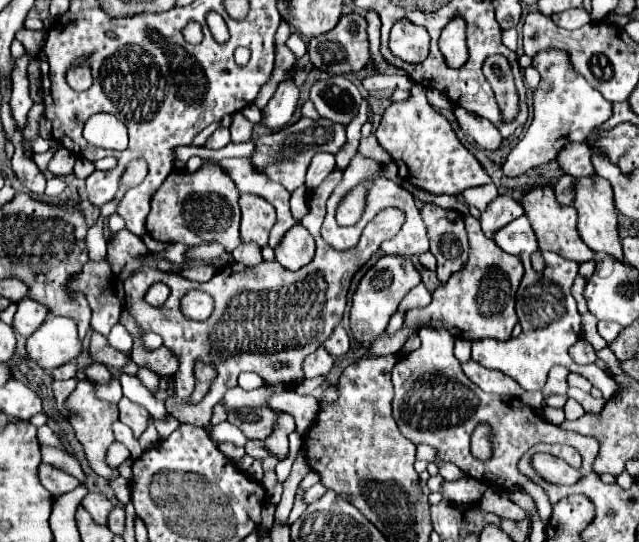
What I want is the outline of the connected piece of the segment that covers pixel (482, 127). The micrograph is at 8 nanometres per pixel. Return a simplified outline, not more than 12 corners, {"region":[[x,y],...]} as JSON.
{"region":[[455,107],[461,129],[483,149],[501,147],[501,135],[491,121]]}

